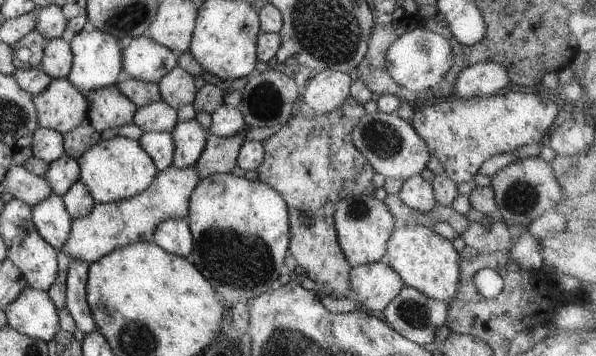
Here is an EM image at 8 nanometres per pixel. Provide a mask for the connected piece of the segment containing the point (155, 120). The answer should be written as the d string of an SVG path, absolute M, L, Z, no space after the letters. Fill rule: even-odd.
M161 99L137 108L132 122L145 132L171 132L179 119L177 109Z

